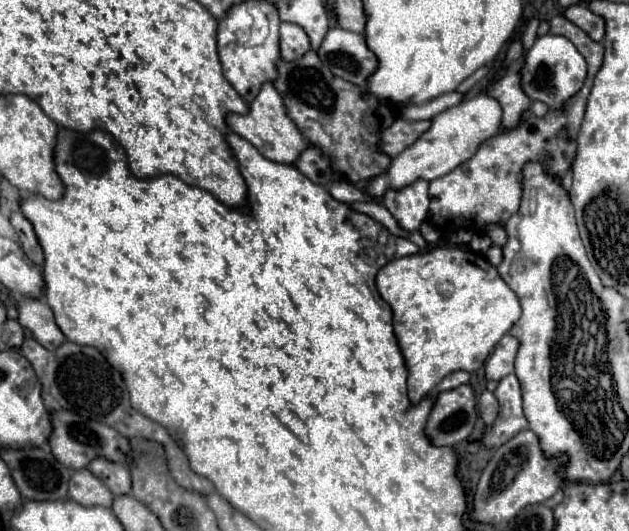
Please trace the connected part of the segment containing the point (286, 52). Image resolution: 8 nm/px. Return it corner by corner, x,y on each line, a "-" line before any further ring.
281,22
279,28
279,52
283,60
295,60
301,58
307,50
311,50
309,38
301,26

